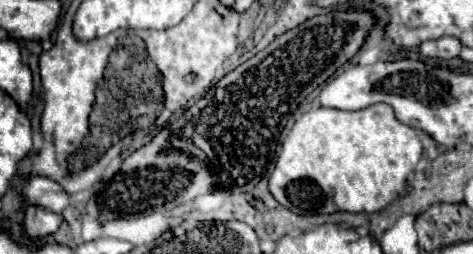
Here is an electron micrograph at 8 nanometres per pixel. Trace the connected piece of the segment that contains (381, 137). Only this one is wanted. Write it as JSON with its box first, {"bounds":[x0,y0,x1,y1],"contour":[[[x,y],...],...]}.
{"bounds":[270,104,422,214],"contour":[[[374,104],[358,112],[316,108],[302,114],[284,140],[276,168],[270,176],[270,192],[282,206],[296,214],[332,214],[336,210],[378,212],[398,196],[406,194],[406,178],[416,168],[420,156],[422,144],[416,132],[398,122],[388,104]]]}

